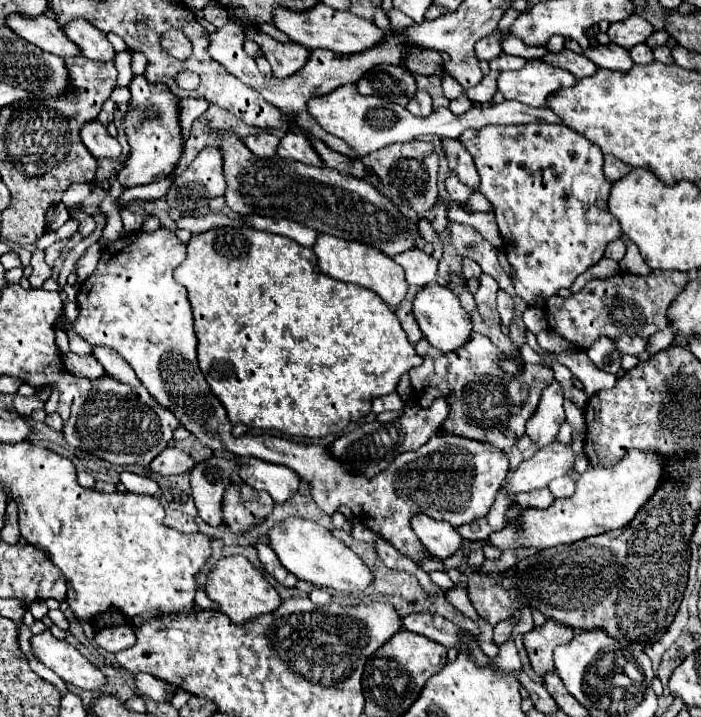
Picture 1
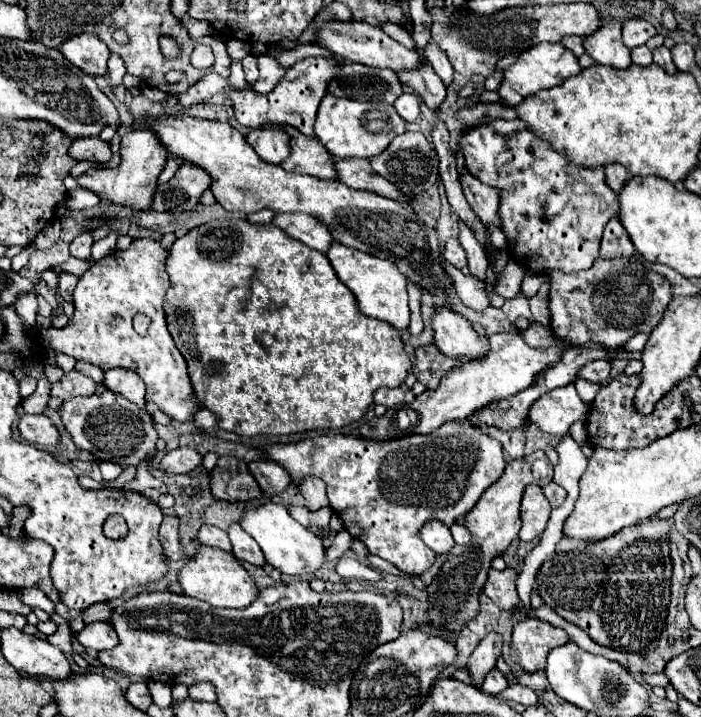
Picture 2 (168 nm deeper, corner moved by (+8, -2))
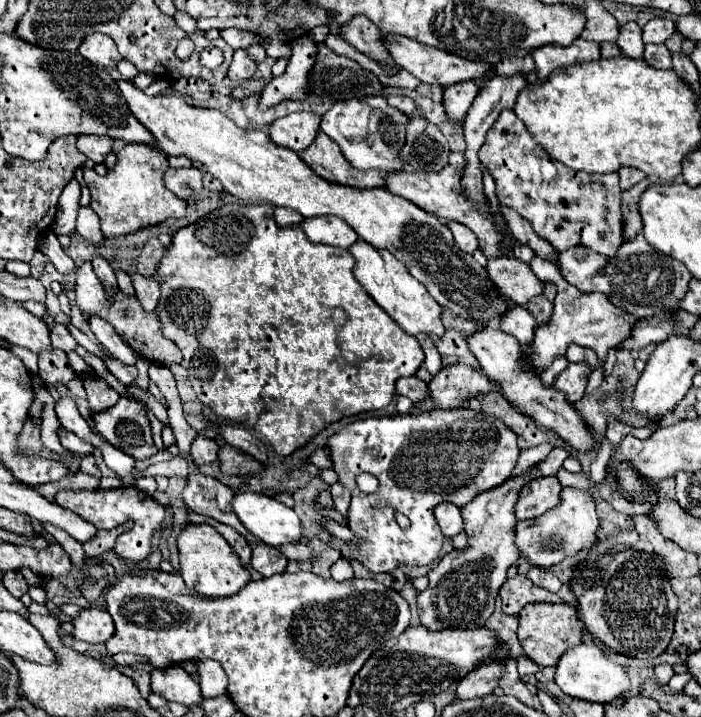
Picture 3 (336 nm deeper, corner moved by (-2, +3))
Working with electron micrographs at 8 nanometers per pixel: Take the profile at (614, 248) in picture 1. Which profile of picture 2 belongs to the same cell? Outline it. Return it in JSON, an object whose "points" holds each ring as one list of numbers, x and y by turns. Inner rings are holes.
{"points":[[613,218,603,232,601,258,627,258,627,256,633,256,633,252,635,248,629,240,629,234,625,232,625,228,621,228,621,222]]}

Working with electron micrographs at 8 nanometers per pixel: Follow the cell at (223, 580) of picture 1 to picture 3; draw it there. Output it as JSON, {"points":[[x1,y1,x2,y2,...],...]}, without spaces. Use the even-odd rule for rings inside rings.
{"points":[[185,525,185,529,177,537,179,551,179,573,185,579,187,587,199,591,205,597,229,597,235,595,245,583,251,581,249,571,239,563,239,557,231,549,231,545,211,527,211,525]]}

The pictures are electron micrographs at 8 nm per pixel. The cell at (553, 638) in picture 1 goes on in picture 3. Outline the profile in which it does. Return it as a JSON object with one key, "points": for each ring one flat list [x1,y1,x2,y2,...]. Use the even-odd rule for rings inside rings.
{"points":[[529,603,519,613,519,643,529,659,533,659,541,667,557,665,559,657,581,643,585,625,579,619,579,613,569,603]]}

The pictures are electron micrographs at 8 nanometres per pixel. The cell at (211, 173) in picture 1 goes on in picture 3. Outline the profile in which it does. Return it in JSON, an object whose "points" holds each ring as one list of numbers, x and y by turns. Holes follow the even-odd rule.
{"points":[[195,167,189,169,169,169,165,175,165,185,171,193,179,195,181,199,193,199,201,189,203,189,203,181,201,181,201,171]]}

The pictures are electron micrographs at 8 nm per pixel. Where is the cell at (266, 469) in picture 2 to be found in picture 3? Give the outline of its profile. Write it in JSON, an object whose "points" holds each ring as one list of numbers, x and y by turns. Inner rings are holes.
{"points":[[317,449,317,451,311,455,311,463,317,465,317,467,321,467,321,469,329,469,329,467,333,467,333,461,331,461,329,453,323,451,323,449]]}

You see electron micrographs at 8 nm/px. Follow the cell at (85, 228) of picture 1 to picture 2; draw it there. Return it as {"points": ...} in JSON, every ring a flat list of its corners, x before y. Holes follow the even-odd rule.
{"points":[[89,232,79,234,79,236,71,242,71,256,81,258,81,260,89,260,89,258,91,258,91,244,93,244,93,238,91,238]]}

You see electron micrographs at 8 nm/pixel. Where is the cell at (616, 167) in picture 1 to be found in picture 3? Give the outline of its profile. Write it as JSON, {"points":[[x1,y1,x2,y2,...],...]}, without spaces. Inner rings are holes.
{"points":[[621,167,619,169,619,177,621,177,621,191,631,189,633,185,637,185,641,179,645,179,643,171,635,171,631,167]]}

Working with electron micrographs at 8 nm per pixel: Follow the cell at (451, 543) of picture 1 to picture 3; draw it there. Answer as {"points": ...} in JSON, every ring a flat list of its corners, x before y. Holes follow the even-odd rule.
{"points":[[439,503,435,507,435,519,447,537,455,537,457,533,463,531,463,521,461,521,461,511,453,503]]}

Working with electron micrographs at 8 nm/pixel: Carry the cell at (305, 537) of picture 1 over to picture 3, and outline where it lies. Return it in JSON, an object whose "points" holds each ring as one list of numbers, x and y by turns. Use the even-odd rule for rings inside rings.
{"points":[[251,491,235,493,233,511,251,535,271,547,299,543,301,539,297,513,273,497]]}

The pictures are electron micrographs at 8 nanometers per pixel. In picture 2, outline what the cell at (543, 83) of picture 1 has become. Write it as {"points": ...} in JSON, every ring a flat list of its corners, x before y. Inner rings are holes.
{"points":[[537,44,533,48,527,48,525,52,521,52,517,62,511,64,503,72,503,80,501,80,499,88,497,88,497,94,501,96,503,104,509,104,509,106,515,108,525,98,533,96,535,92,559,86,563,80,567,80,569,76,575,76,579,72,581,72,581,66,579,66,577,58,569,50,561,48,561,44]]}

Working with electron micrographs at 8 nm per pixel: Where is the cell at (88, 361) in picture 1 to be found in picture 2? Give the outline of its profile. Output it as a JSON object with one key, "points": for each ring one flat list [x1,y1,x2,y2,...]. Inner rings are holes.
{"points":[[77,370,65,372,63,378,51,386,51,398,91,396,93,392,95,392,95,382]]}

